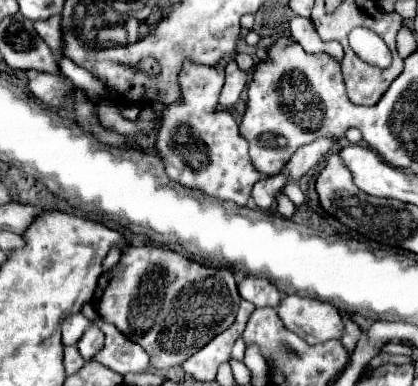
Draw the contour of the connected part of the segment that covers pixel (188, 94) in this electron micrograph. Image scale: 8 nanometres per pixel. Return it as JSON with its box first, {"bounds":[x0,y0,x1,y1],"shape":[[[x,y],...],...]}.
{"bounds":[156,53,260,207],"shape":[[[228,53],[214,67],[192,61],[182,63],[178,73],[180,99],[174,103],[162,103],[156,151],[172,181],[244,207],[250,199],[252,185],[260,179],[260,173],[248,157],[248,143],[240,137],[238,123],[230,111],[218,109],[218,97],[224,85],[224,67],[232,59],[234,53]]]}

